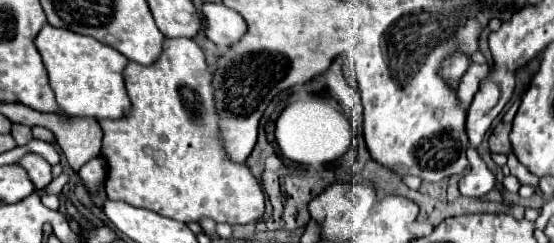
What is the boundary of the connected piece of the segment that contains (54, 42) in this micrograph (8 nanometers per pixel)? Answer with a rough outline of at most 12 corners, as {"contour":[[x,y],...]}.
{"contour":[[43,25],[35,47],[67,115],[121,119],[127,57]]}

